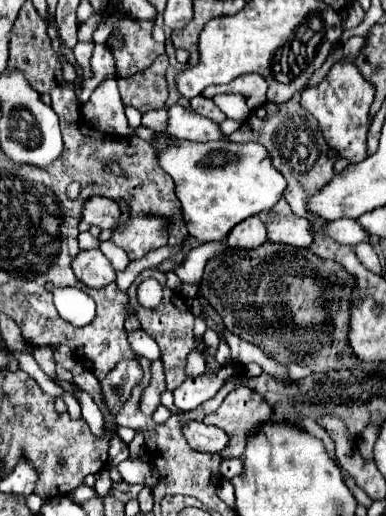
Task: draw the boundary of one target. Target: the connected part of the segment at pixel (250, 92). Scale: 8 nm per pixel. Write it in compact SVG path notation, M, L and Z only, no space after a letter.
M245 74L241 78L235 78L229 84L223 84L223 86L209 86L201 94L205 98L213 98L215 94L221 94L221 92L233 92L233 94L245 96L247 106L253 110L253 108L257 108L257 106L261 106L265 102L267 82L259 74Z

